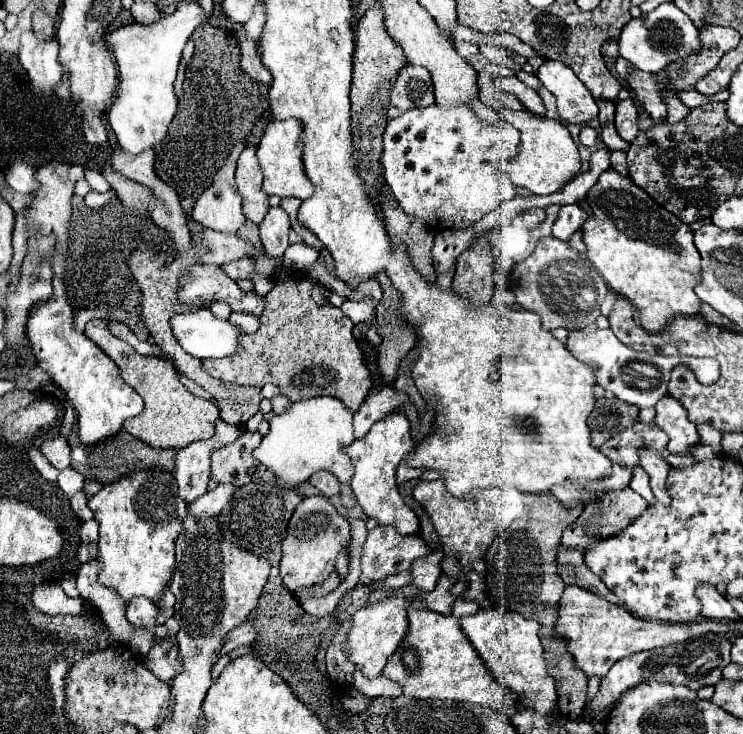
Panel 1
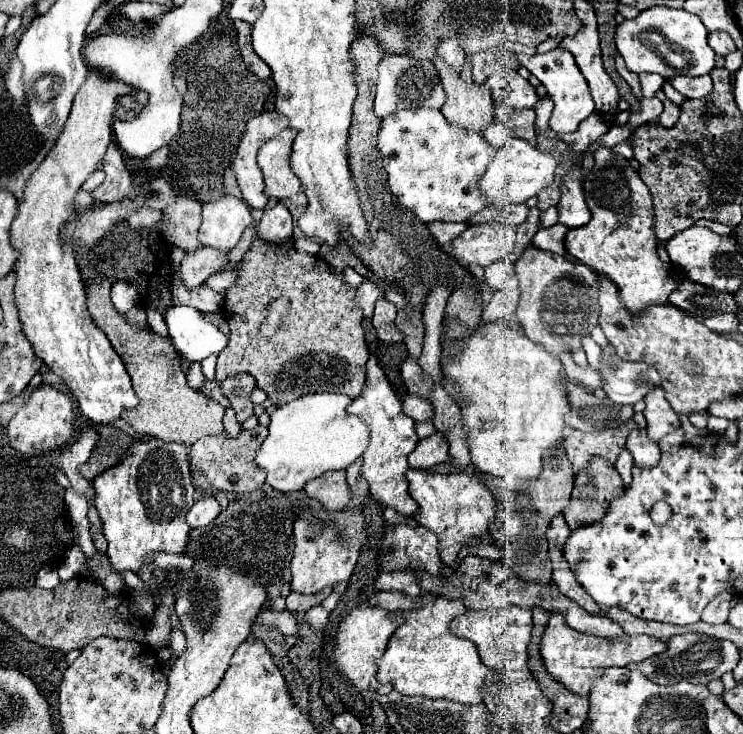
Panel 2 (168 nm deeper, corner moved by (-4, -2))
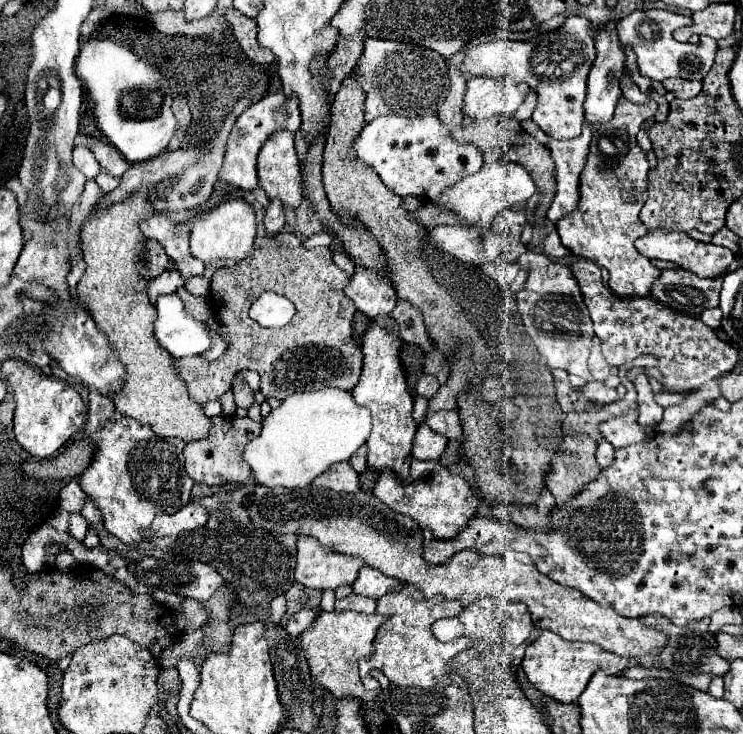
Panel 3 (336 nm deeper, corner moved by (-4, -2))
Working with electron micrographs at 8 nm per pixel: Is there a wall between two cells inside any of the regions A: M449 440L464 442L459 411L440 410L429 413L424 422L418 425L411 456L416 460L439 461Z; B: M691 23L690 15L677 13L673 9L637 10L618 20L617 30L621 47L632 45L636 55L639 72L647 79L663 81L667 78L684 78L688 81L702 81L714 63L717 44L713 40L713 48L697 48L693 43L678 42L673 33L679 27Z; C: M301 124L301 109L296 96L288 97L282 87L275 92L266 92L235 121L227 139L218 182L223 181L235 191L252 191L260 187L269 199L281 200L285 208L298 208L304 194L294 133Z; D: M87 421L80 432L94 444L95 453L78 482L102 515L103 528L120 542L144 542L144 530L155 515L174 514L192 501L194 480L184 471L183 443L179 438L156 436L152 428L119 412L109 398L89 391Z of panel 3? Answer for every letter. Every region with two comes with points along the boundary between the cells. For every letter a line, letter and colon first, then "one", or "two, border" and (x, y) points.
A: two, border (425, 420), (432, 430), (442, 434), (448, 440)
B: one
C: two, border (293, 133), (287, 129), (278, 129), (260, 146), (256, 155), (255, 166), (259, 186)
D: one

